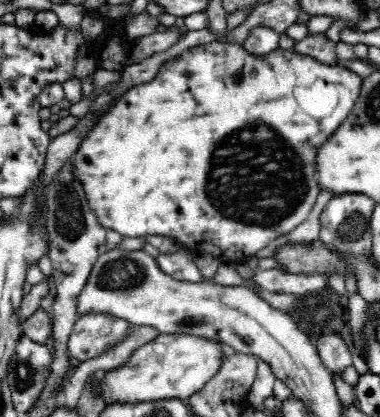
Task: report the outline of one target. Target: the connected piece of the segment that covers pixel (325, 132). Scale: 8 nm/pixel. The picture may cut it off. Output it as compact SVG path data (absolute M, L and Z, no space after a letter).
M210 42L184 50L180 56L164 62L152 80L129 88L115 102L114 108L102 116L102 120L81 140L73 156L73 170L83 184L89 205L100 224L112 228L122 236L164 236L180 243L182 250L192 255L211 255L222 263L240 263L266 248L272 240L292 232L310 214L318 194L316 154L318 148L344 124L354 109L362 86L362 77L338 64L330 65L318 59L296 53L294 48L278 48L266 55L254 55L243 45L228 42Z

